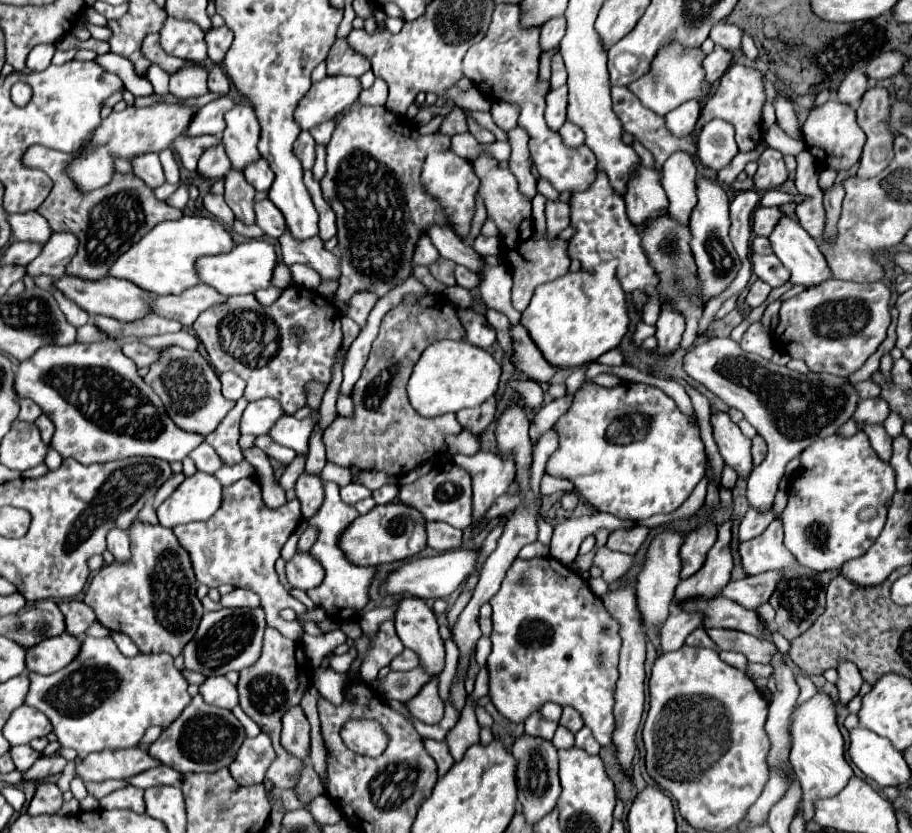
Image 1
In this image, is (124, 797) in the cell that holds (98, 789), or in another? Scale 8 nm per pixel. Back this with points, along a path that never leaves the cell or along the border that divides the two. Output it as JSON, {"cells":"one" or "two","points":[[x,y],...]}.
{"cells":"two","points":[[99,801],[101,800],[101,798],[104,798],[105,796],[111,794],[111,792],[114,792],[119,788],[127,787],[128,785]]}

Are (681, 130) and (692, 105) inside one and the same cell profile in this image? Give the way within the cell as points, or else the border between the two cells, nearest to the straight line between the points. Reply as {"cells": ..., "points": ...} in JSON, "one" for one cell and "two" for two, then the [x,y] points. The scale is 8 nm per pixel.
{"cells":"one","points":[[678,117]]}

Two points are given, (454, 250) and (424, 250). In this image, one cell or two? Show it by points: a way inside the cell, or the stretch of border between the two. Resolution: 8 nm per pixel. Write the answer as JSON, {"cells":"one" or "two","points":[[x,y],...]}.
{"cells":"two","points":[[427,233],[429,235],[429,238],[431,239],[431,242],[433,243],[433,246],[435,246],[435,248],[439,251],[440,257]]}

